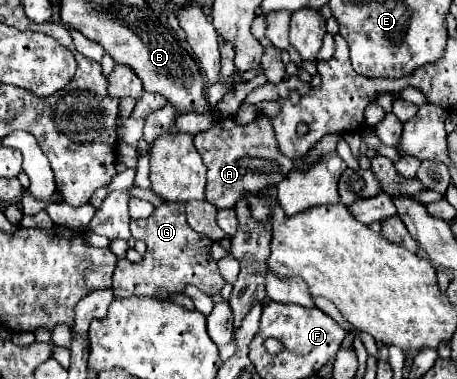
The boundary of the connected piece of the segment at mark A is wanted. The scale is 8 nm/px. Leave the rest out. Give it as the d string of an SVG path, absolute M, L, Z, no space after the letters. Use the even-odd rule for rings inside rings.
M257 114L249 124L237 124L235 116L227 116L217 120L209 130L199 132L195 136L195 148L199 150L205 166L207 166L207 188L205 198L217 208L233 208L241 194L259 194L261 190L275 188L291 170L301 168L303 164L315 164L323 156L333 154L337 144L343 136L341 134L327 134L323 136L305 156L301 158L287 158L277 144L271 120L265 114ZM251 160L263 160L263 170L253 170Z

